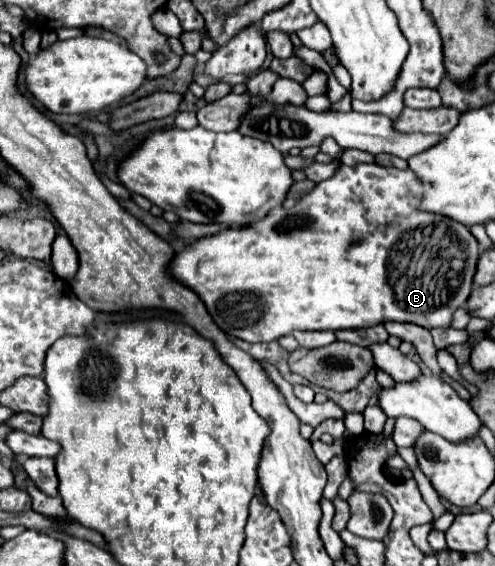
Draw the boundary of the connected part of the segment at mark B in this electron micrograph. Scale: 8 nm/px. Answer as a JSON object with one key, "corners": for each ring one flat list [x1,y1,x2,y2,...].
{"corners":[[341,164,337,172,317,184,307,196,299,200,299,204,291,210,285,210,281,206,273,208,267,212,265,218,253,222,251,226,245,228,229,228,213,236,205,236,199,240,193,240,187,244,181,252,175,252,173,262,169,262,169,272,175,280,179,280,183,286,189,286,205,304,209,310,211,318,215,324,229,336,241,338,245,342,271,342,279,340,281,336,287,336,295,330,341,330,341,328,363,328,363,326,373,326,381,324,387,320,397,320,397,322,411,322,419,324,427,330,443,326,449,328,451,316,457,308,465,304,469,298,471,286,473,286,473,274,477,268,477,256,479,256,479,244,471,236,469,228,463,224,457,224,455,220,449,220,445,216,433,216,429,212,421,212,417,204,421,204,421,184,417,184,417,176,409,170,397,170,397,168,383,168,377,164,359,164,359,166,345,166]]}

